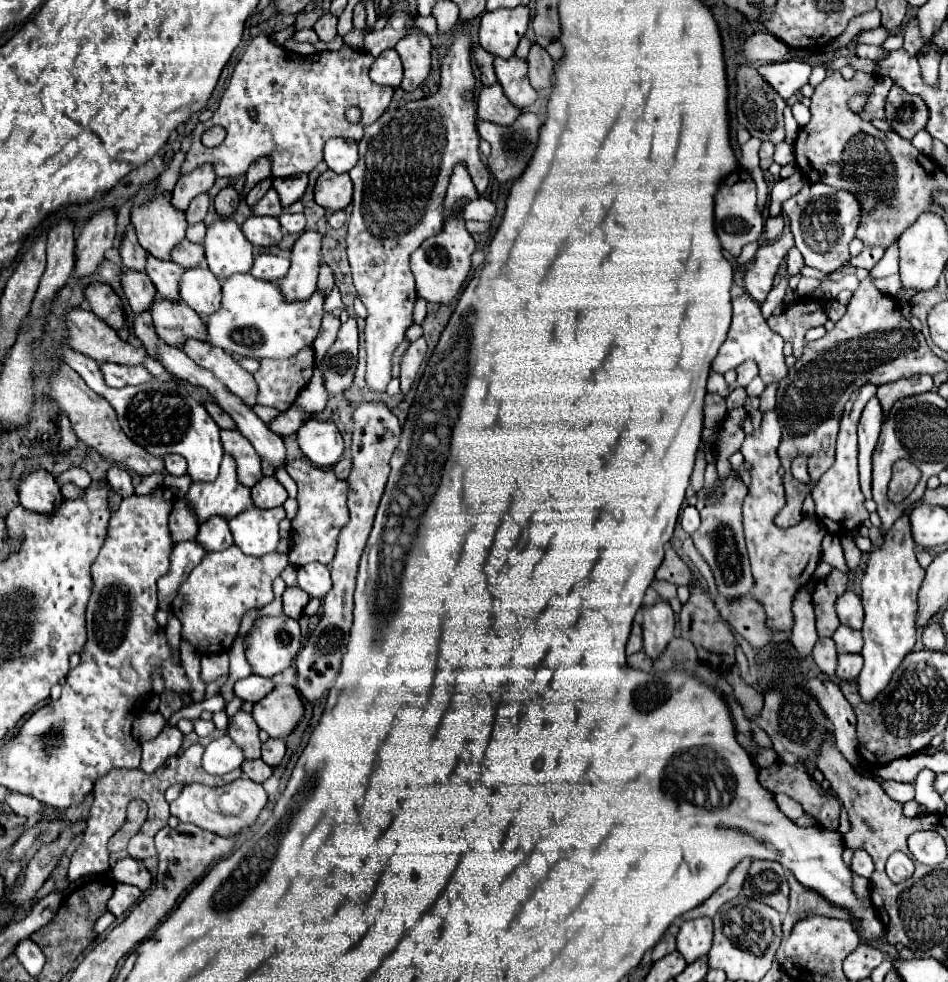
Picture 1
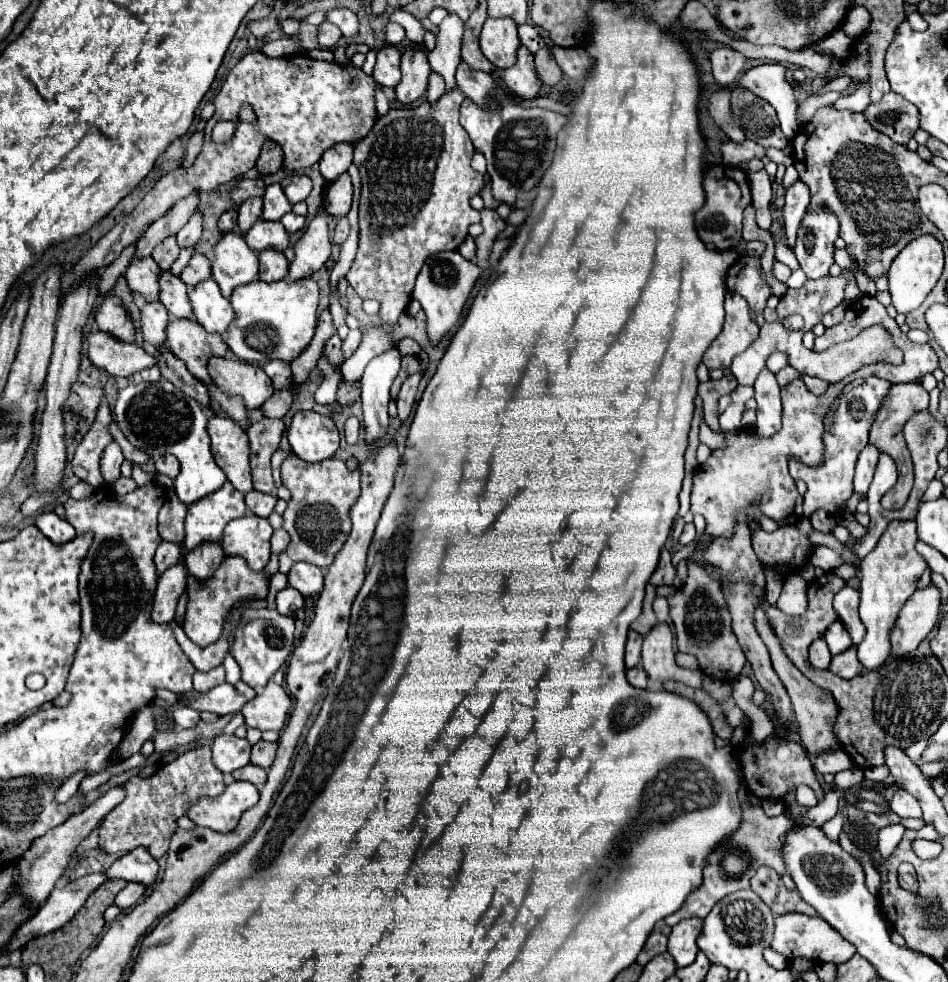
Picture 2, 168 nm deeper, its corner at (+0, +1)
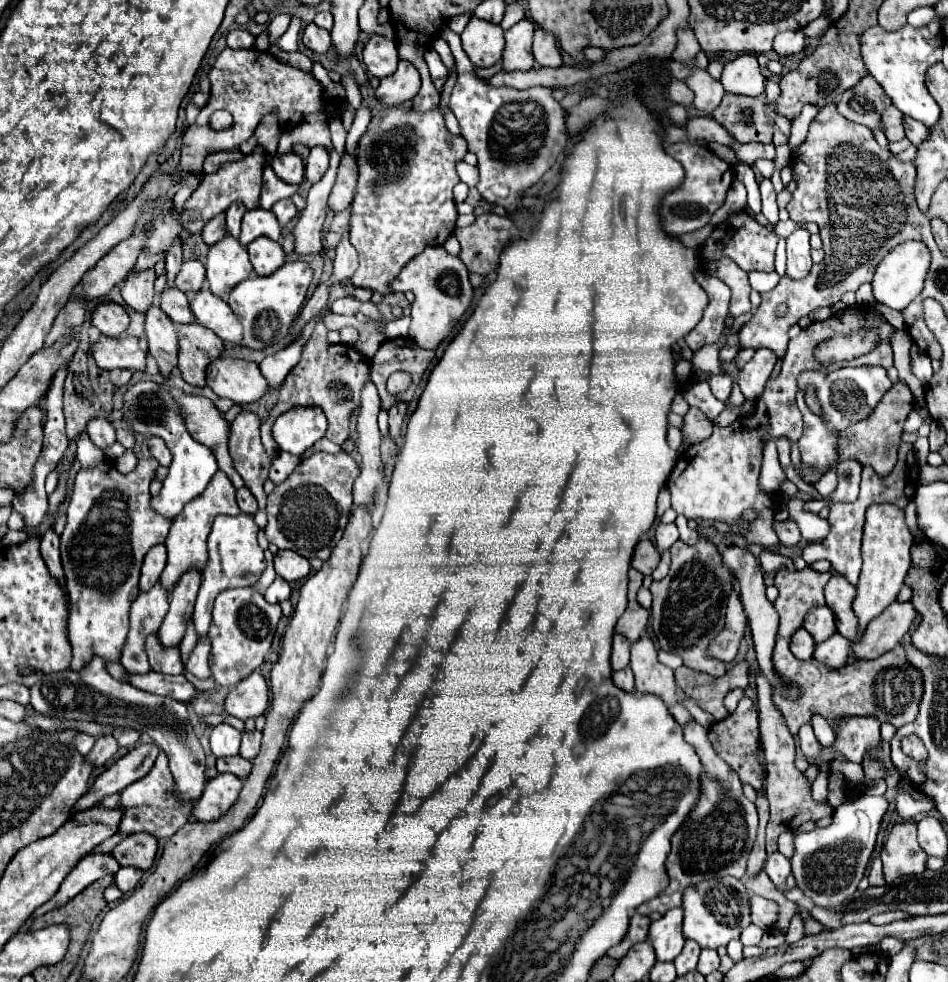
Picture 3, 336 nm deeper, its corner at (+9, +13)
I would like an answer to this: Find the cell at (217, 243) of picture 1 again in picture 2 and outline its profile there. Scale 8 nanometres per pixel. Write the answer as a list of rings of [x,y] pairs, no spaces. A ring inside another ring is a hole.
[[[223,234],[215,246],[213,258],[213,278],[221,288],[225,298],[231,298],[239,284],[249,284],[257,280],[257,254],[247,246],[241,234]]]

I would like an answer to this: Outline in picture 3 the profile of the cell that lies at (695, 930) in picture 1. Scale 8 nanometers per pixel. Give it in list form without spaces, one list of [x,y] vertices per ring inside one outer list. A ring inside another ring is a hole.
[[[672,908],[650,926],[648,940],[652,942],[656,958],[660,962],[674,960],[682,952],[682,946],[686,942],[682,934],[682,914],[684,914],[682,908]]]

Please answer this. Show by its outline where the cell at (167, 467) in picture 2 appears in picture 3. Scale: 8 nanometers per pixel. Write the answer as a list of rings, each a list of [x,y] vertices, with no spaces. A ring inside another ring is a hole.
[[[148,438],[148,448],[150,448],[150,454],[160,462],[160,466],[170,466],[172,454],[166,448],[162,438]]]

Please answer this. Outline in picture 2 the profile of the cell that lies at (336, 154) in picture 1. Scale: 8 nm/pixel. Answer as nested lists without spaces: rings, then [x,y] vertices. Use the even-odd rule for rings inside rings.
[[[337,144],[337,146],[331,146],[321,156],[319,170],[327,182],[333,182],[343,172],[347,172],[351,162],[353,162],[353,146],[351,144]]]

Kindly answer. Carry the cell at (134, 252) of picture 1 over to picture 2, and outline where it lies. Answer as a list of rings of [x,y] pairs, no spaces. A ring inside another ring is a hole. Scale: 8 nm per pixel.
[[[133,258],[131,266],[127,268],[125,280],[133,294],[143,296],[145,302],[155,302],[159,300],[159,274],[161,268],[153,258]]]

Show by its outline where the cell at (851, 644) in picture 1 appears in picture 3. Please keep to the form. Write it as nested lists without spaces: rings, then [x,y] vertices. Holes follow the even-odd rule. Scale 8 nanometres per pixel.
[[[822,606],[822,608],[814,608],[806,614],[804,618],[804,628],[812,634],[812,638],[816,642],[824,642],[826,638],[830,638],[836,632],[836,622],[834,622],[834,614]]]

